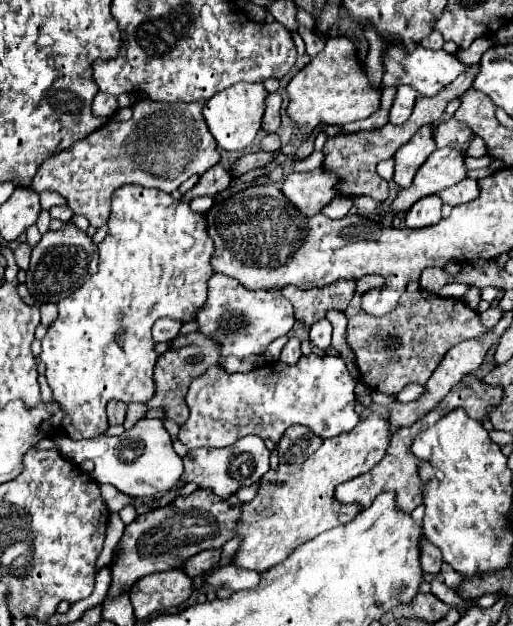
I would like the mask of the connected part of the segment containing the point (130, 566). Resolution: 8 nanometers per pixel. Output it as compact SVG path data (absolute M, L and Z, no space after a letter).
M197 489L187 497L177 497L167 507L159 507L147 515L139 515L125 527L121 551L111 563L113 583L109 597L117 597L129 589L137 579L177 567L181 561L197 555L203 549L221 549L235 537L235 525L241 517L241 501L237 497L221 499L209 489Z

